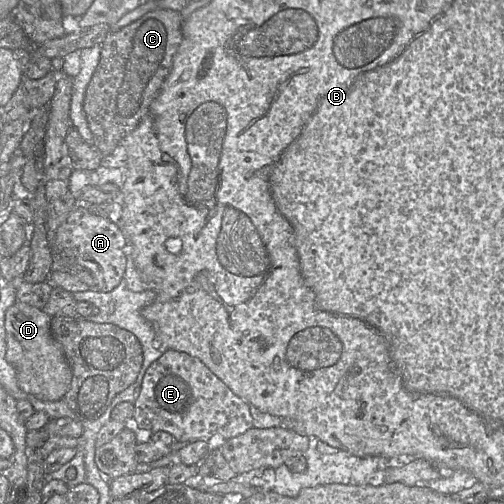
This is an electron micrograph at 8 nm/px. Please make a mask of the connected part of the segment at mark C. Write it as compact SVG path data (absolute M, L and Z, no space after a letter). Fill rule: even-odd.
M156 9L117 32L109 32L101 46L100 59L86 88L83 110L93 135L93 145L102 157L112 154L148 112L170 74L174 57L182 42L184 18L171 9Z

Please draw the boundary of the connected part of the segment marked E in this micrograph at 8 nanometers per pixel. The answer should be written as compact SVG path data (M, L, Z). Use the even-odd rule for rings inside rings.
M171 349L165 350L162 355L153 363L151 363L151 365L145 371L141 383L140 392L134 402L133 419L136 421L140 429L145 429L152 433L157 431L168 432L173 436L174 440L178 442L194 442L199 440L208 442L209 439L214 435L220 435L224 439L228 440L244 433L245 431L253 427L252 414L248 403L235 395L231 391L231 389L226 384L224 384L214 373L212 373L198 358L193 357L187 353Z

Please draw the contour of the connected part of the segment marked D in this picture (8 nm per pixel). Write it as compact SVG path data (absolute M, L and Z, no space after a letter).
M16 301L5 313L6 361L15 369L20 389L44 401L57 401L66 394L71 368L61 344L50 331L51 317L43 310Z

